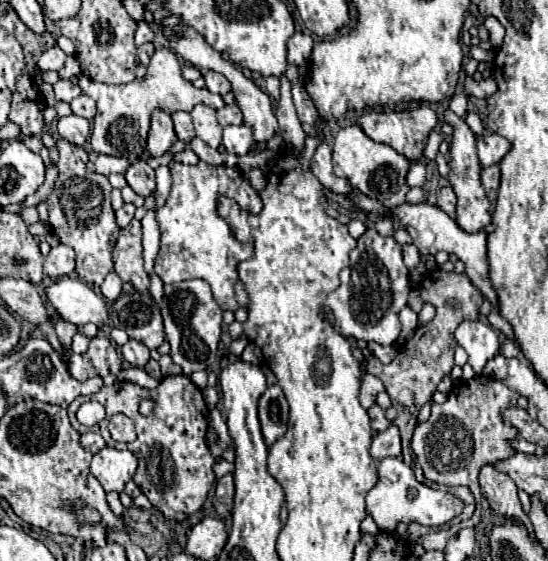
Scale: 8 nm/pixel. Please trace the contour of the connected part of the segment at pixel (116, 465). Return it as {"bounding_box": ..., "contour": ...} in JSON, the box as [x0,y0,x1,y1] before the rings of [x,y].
{"bounding_box":[90,448,138,492],"contour":[[[102,448],[94,454],[90,472],[98,478],[106,492],[116,490],[122,492],[124,484],[134,476],[138,466],[136,456],[130,450],[116,450],[116,448]]]}

